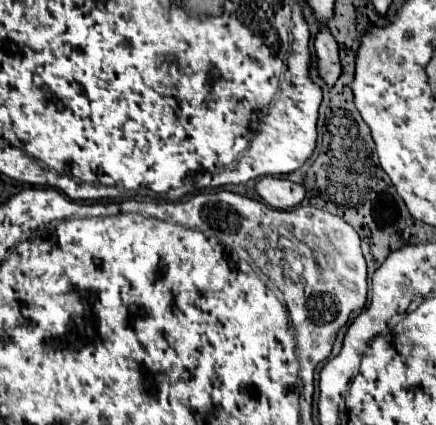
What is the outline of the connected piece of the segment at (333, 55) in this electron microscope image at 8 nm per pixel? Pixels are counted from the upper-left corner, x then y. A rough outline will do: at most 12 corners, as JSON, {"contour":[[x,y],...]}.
{"contour":[[328,27],[314,47],[318,71],[332,87],[340,77],[338,43]]}

